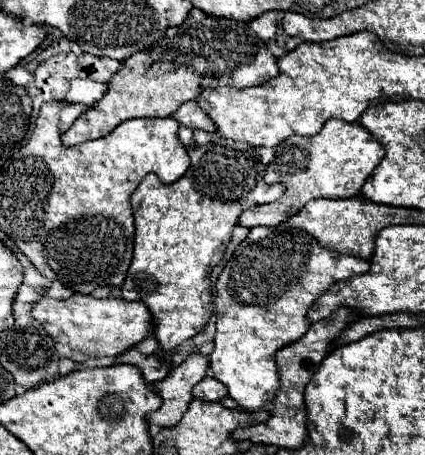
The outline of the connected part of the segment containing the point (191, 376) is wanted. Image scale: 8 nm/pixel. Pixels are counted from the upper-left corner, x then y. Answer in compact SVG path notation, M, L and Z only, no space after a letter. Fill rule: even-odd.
M194 353L178 367L170 369L170 373L154 383L156 393L162 399L162 407L146 417L150 425L158 427L174 427L184 411L188 409L188 403L192 401L192 387L200 383L208 373L208 357Z

